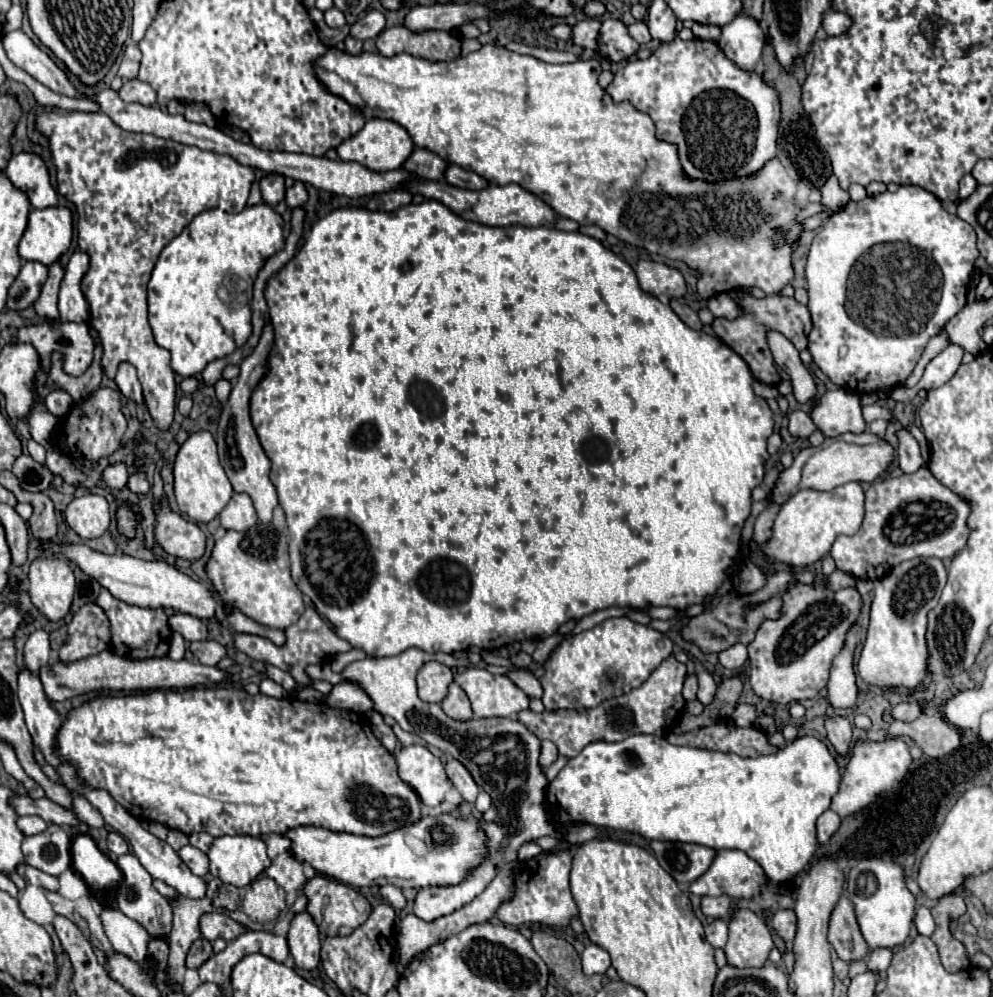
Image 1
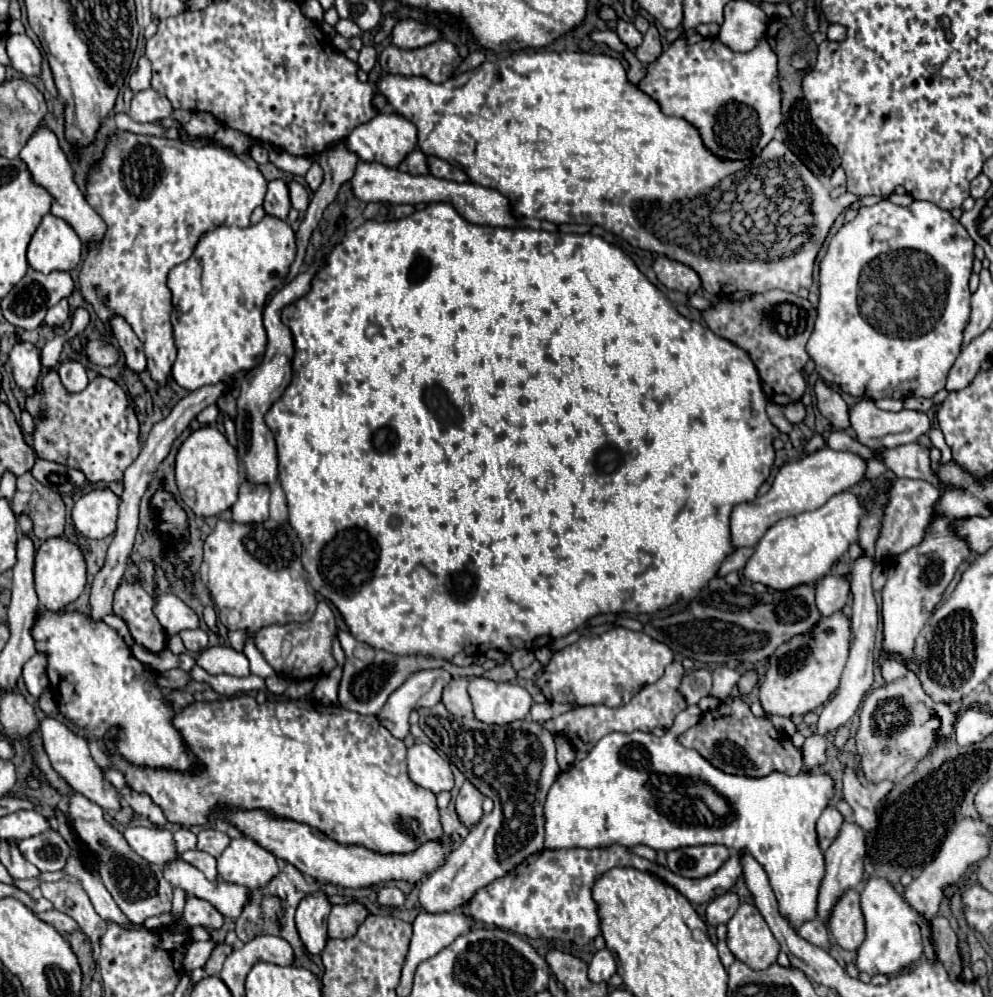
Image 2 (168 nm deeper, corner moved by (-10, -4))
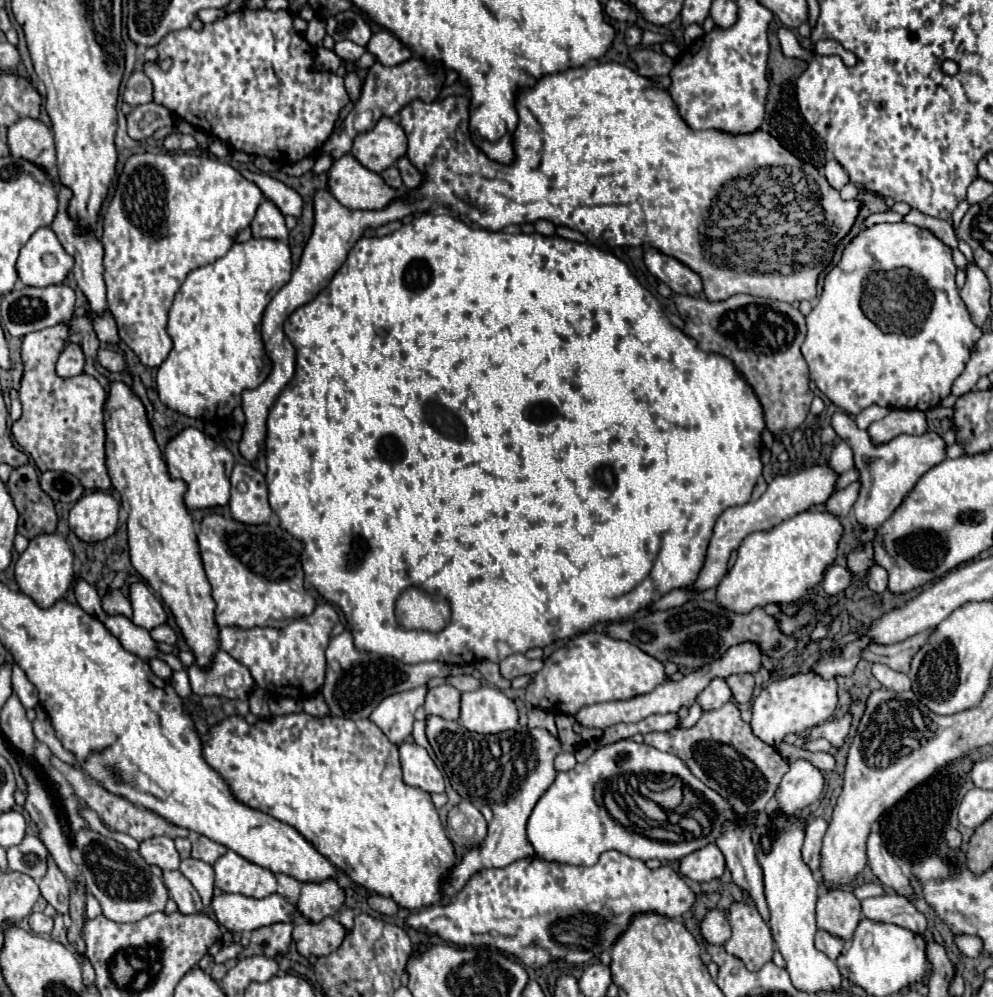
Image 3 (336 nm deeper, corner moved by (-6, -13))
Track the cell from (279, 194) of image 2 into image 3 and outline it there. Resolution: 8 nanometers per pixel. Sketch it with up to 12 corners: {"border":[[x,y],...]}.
{"border":[[264,200],[252,236],[288,240],[282,212]]}

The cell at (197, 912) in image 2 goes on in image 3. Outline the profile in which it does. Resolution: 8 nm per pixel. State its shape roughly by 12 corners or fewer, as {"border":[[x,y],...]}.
{"border":[[164,870],[170,898],[182,914],[204,910],[196,888],[180,870]]}

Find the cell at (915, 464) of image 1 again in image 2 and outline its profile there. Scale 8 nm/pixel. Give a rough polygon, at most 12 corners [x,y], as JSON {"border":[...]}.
{"border":[[872,399],[850,407],[854,439],[870,449],[918,441],[926,413],[882,411]]}

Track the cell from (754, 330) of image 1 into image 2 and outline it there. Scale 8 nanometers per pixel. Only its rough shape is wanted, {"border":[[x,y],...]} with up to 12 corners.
{"border":[[772,289],[702,317],[750,355],[772,403],[802,397],[816,321]]}

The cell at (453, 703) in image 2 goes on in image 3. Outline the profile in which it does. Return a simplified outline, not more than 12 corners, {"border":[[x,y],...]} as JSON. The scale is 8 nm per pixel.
{"border":[[448,684],[428,690],[426,714],[460,716],[460,692]]}

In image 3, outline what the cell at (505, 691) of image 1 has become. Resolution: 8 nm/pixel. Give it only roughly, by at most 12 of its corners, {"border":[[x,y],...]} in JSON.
{"border":[[498,688],[462,694],[460,720],[478,734],[518,724],[518,708]]}

